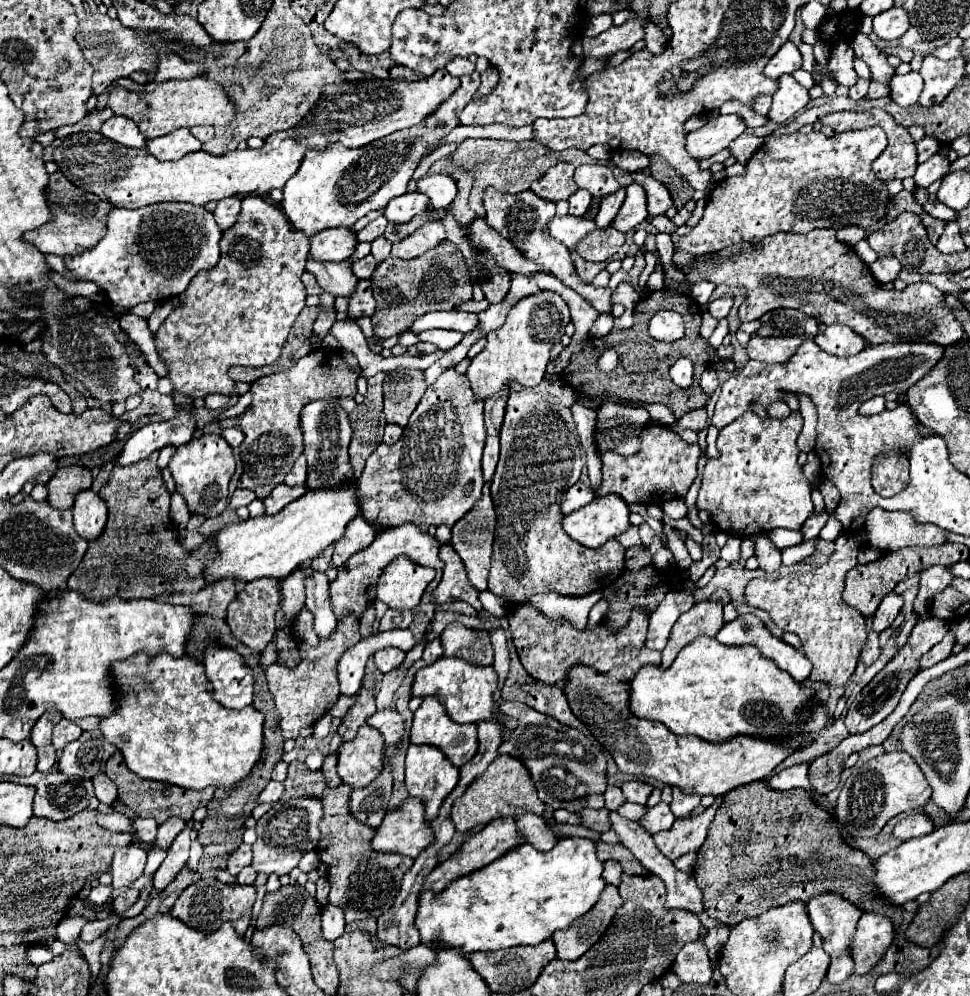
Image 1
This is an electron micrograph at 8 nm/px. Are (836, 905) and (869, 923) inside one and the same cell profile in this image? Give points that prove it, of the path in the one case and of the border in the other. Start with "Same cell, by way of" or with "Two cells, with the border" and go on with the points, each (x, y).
Two cells, with the border (854, 973), (849, 945), (853, 935), (856, 933), (856, 926), (863, 911)

